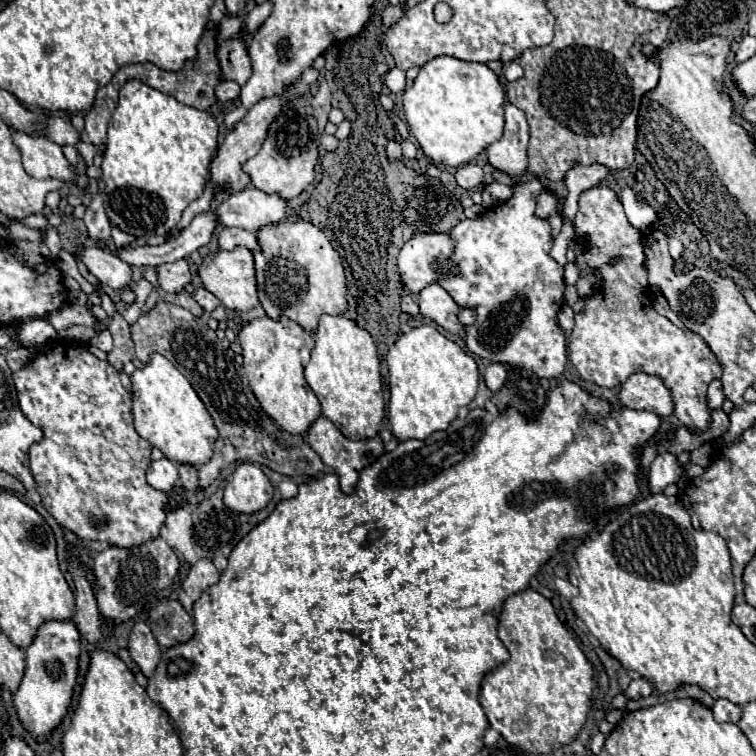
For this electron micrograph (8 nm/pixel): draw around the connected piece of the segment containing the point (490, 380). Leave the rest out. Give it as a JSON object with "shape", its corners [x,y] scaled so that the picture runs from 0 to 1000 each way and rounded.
{"shape":[[[647,480],[644,488],[642,488],[642,493],[639,493],[639,499],[642,499],[642,509],[644,509],[649,517],[657,517],[657,515],[663,515],[663,509],[668,507],[671,491],[668,491],[665,483],[660,483],[660,480]]]}

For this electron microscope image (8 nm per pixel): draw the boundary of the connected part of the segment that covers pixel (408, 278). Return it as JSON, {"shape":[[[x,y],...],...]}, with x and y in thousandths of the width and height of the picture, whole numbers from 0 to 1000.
{"shape":[[[549,311],[544,313],[528,332],[525,337],[525,356],[528,356],[528,366],[533,372],[533,377],[544,385],[544,388],[554,388],[560,380],[575,374],[575,358],[570,356],[570,345],[578,340],[578,343],[586,343],[597,337],[597,313],[591,311]]]}

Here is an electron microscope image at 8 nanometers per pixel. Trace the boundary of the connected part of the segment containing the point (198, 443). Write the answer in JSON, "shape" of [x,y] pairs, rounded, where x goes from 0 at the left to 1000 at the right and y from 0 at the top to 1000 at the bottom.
{"shape":[[[200,467],[197,480],[176,491],[173,504],[179,570],[202,591],[210,591],[218,604],[231,612],[250,612],[261,618],[274,610],[290,573],[284,573],[284,562],[279,562],[279,552],[274,552],[269,530],[261,525],[253,507],[234,491],[234,485],[229,485],[216,470]]]}

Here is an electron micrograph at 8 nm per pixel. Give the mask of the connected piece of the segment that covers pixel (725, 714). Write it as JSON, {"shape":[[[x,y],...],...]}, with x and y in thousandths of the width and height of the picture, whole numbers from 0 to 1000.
{"shape":[[[948,925],[943,933],[943,948],[946,954],[970,954],[975,956],[980,951],[980,935],[967,930],[964,925]]]}

